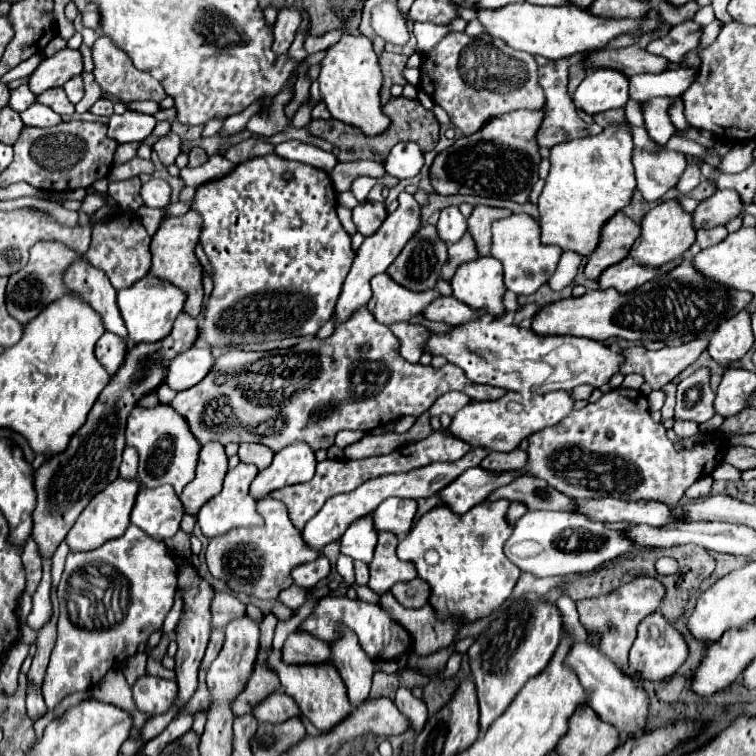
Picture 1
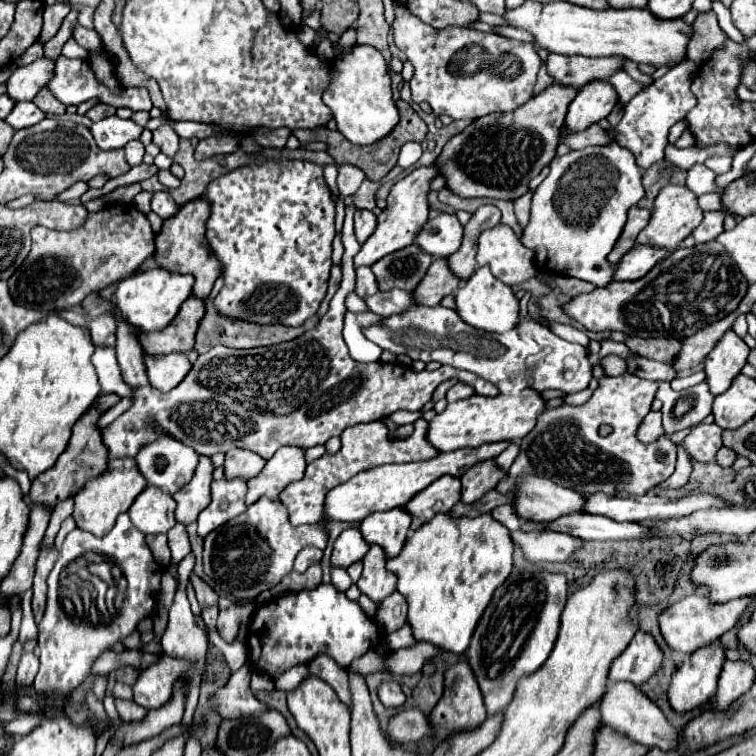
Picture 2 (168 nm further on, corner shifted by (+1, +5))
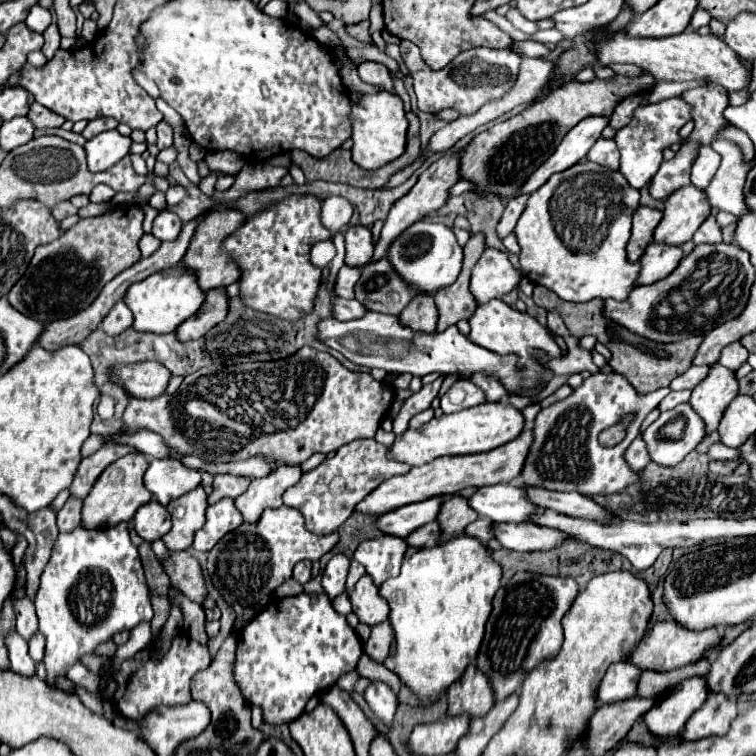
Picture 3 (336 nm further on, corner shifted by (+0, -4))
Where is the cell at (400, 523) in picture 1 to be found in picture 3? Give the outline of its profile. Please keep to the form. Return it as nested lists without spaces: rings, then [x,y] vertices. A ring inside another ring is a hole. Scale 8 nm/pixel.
[[[380,534],[376,538],[364,540],[356,552],[354,560],[360,562],[366,572],[372,576],[374,584],[382,584],[384,580],[396,576],[400,572],[402,558],[406,554],[406,540],[404,538],[394,538],[390,534]]]

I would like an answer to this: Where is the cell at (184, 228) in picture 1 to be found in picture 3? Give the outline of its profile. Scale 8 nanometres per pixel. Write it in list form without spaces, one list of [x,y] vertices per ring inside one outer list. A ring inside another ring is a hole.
[[[228,208],[228,210],[210,210],[204,216],[200,216],[198,220],[198,228],[194,232],[194,238],[190,240],[190,246],[186,250],[186,256],[182,258],[184,266],[188,266],[190,272],[194,272],[198,286],[206,292],[210,288],[220,288],[220,286],[228,286],[232,282],[238,280],[238,268],[234,262],[230,262],[230,258],[222,252],[220,244],[226,236],[230,236],[240,224],[244,222],[244,214]]]

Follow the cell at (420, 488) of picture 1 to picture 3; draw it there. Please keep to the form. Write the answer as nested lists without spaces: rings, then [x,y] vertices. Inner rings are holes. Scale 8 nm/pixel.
[[[524,430],[514,442],[508,442],[506,446],[498,446],[498,450],[482,452],[482,454],[470,454],[470,456],[442,456],[430,464],[412,468],[408,474],[402,476],[392,476],[384,480],[376,490],[372,490],[362,502],[358,502],[356,512],[378,516],[386,514],[394,508],[412,504],[412,502],[422,502],[432,496],[442,496],[442,494],[456,494],[464,488],[470,486],[488,486],[488,484],[500,484],[500,482],[510,482],[514,480],[524,464],[524,458],[528,454],[528,448],[532,444],[532,430]]]

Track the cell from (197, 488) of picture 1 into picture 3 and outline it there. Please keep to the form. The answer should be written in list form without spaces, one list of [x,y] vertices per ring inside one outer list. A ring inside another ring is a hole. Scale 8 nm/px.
[[[202,486],[170,502],[168,512],[172,516],[172,528],[162,540],[172,552],[186,550],[188,546],[192,546],[194,532],[202,528],[206,522],[206,506],[208,502],[206,502],[206,492]]]

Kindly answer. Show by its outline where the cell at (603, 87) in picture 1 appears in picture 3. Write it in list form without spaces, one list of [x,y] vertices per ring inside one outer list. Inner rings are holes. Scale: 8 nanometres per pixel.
[[[602,116],[584,118],[582,122],[578,122],[578,126],[574,126],[564,136],[556,152],[526,180],[520,194],[538,190],[554,172],[562,172],[574,166],[578,160],[582,160],[588,154],[588,150],[594,146],[594,142],[602,136],[602,130],[608,126],[608,122],[610,118],[602,118]]]

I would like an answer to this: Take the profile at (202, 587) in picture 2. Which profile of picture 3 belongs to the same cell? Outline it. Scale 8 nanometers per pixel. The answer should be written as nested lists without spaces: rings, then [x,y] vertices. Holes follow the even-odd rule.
[[[170,552],[164,564],[166,574],[170,576],[172,586],[182,590],[192,602],[202,604],[206,598],[204,578],[202,570],[196,558],[192,558],[188,552]]]

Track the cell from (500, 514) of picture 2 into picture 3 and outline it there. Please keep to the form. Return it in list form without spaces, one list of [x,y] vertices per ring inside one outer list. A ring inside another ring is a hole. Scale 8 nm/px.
[[[489,518],[477,519],[466,527],[465,533],[486,544],[489,540],[494,539],[493,524],[494,522]]]

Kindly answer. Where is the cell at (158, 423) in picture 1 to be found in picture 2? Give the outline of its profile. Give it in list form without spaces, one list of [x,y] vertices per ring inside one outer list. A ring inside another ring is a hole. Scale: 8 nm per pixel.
[[[159,437],[157,443],[141,449],[135,459],[147,483],[171,495],[187,485],[199,463],[197,453],[179,441],[173,441],[173,437]]]

